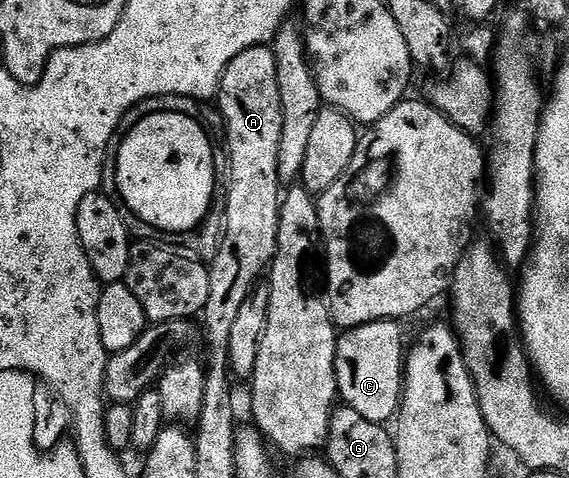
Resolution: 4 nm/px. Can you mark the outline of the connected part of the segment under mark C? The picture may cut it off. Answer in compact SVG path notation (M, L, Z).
M396 319L371 321L341 332L336 343L336 391L339 400L347 408L358 411L358 415L370 419L370 423L384 425L391 422L400 411L400 398L404 387L404 362L406 360L406 341L404 345L404 333L400 330L400 325L401 322Z

